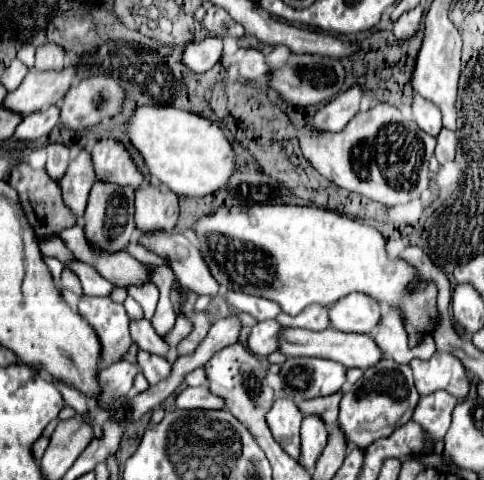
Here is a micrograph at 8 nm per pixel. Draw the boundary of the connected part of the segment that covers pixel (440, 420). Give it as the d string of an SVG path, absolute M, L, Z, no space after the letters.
M443 390L427 394L423 398L419 398L419 404L413 410L411 420L419 422L419 426L423 426L423 430L427 430L431 434L431 438L435 438L435 442L439 442L451 424L451 412L455 408L459 400Z

